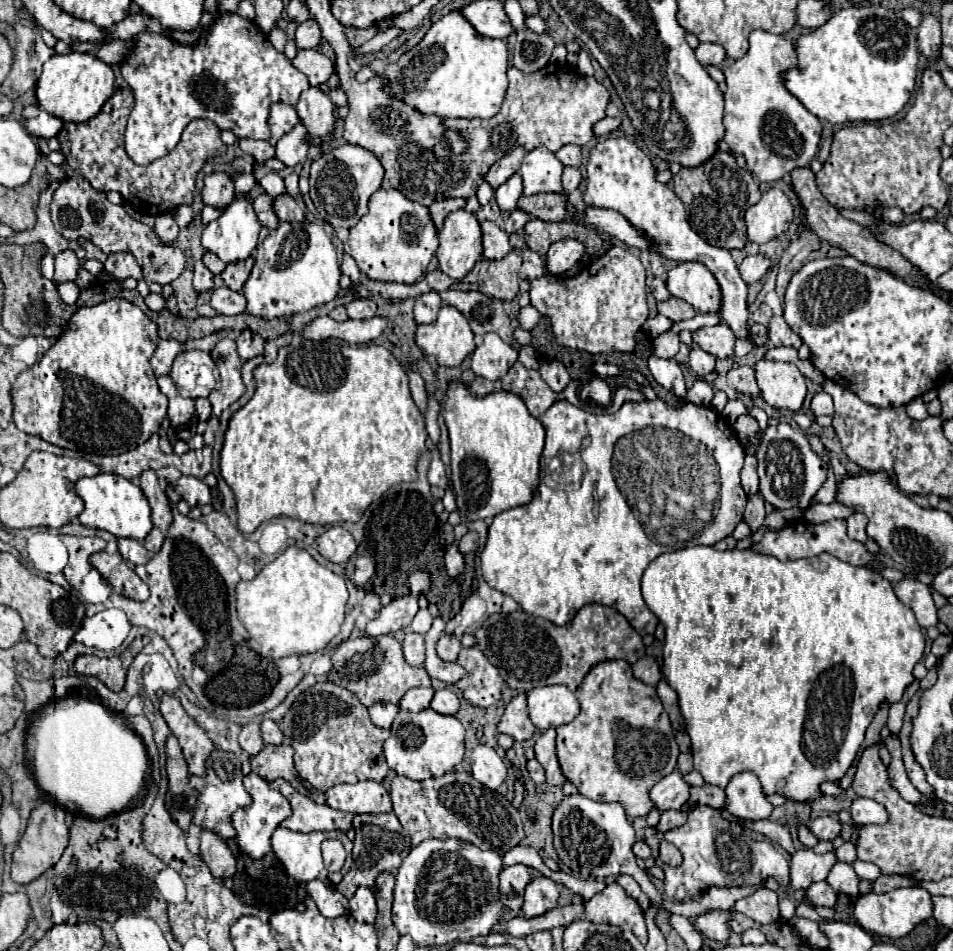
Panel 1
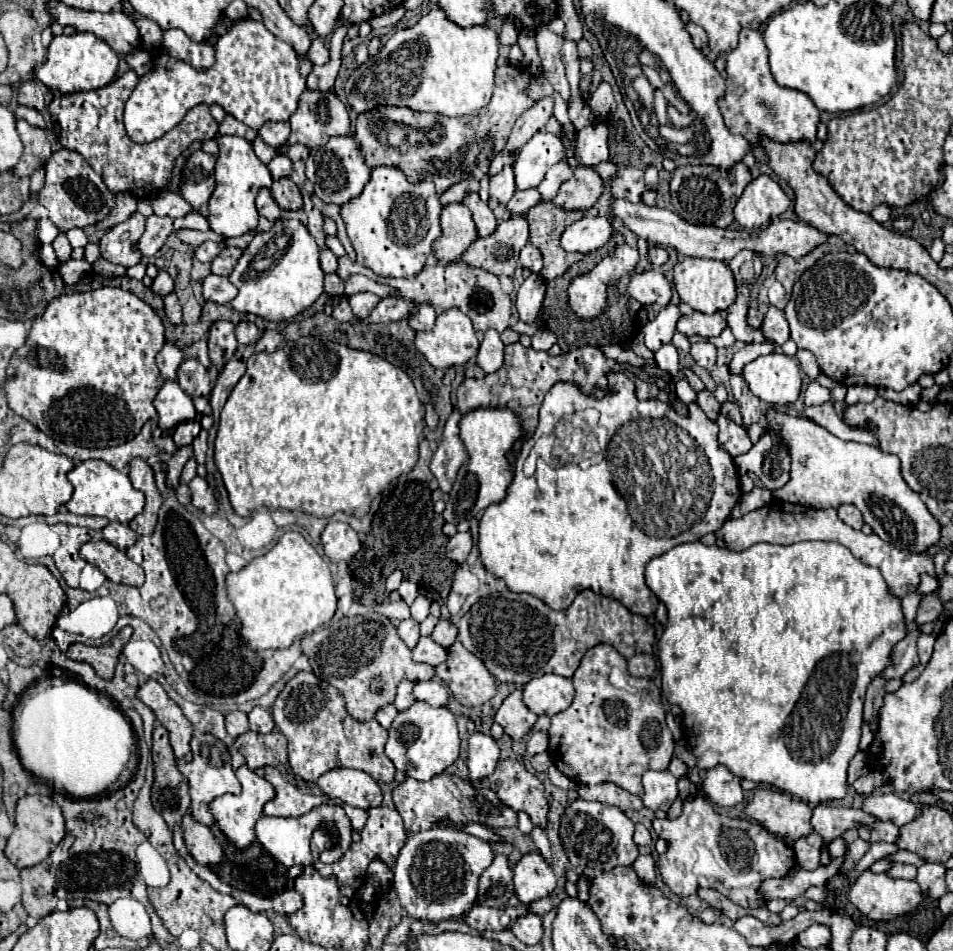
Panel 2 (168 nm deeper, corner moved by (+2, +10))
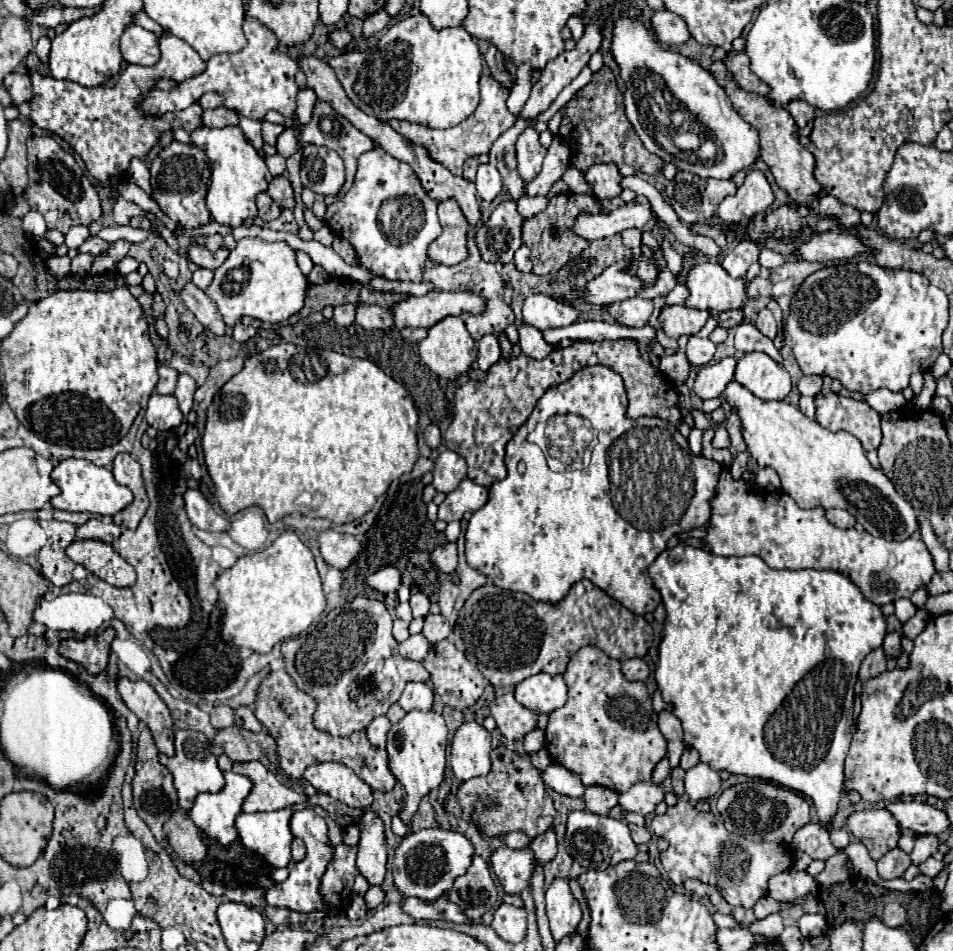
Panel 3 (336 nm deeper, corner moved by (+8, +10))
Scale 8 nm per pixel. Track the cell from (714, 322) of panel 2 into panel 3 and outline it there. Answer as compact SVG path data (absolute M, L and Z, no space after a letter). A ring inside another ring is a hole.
M674 305L674 307L664 307L660 311L658 321L668 337L678 339L682 335L696 335L704 327L708 317L710 317L708 311Z

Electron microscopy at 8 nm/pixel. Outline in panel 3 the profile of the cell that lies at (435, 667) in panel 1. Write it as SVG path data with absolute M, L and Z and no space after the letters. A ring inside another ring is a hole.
M422 633L410 635L410 637L408 637L406 641L402 641L400 647L398 647L400 655L406 657L406 659L412 659L412 661L422 661L422 659L426 657L428 649L430 649L430 643L426 641L426 637L424 637Z

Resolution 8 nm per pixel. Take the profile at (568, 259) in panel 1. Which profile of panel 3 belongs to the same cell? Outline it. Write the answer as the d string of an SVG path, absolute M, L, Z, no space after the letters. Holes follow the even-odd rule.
M636 195L634 201L622 205L612 213L580 217L580 221L576 221L576 233L580 233L580 237L588 241L594 241L632 227L644 229L652 219L654 219L654 211L650 201L644 195Z

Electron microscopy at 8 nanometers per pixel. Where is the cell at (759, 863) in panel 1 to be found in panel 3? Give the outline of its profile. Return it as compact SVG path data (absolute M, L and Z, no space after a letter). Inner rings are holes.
M680 797L664 815L654 815L650 829L668 841L668 849L660 853L660 861L676 885L682 885L686 879L712 883L730 905L754 907L756 901L768 893L768 879L790 869L794 861L792 851L784 845L752 843L744 841L744 837L732 837L732 833L724 829L720 815L698 811L686 797Z

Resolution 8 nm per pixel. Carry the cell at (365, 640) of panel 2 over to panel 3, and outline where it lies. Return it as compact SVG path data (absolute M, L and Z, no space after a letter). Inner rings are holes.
M364 595L354 597L344 607L332 609L316 627L294 639L282 643L282 657L286 663L286 673L294 679L296 687L316 699L314 727L328 731L330 735L348 737L362 731L378 715L386 715L392 703L400 699L400 693L408 681L428 681L430 673L418 661L410 661L398 655L396 639L392 637L392 617L386 605L378 599L368 599Z

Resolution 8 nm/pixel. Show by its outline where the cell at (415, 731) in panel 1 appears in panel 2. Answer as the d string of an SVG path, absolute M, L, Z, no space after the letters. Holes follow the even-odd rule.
M416 701L410 709L400 711L396 719L392 721L388 743L386 743L386 755L394 763L398 771L402 771L406 777L428 781L434 775L440 775L448 765L452 765L458 759L460 749L460 737L458 737L458 725L456 717L448 707L432 707L424 701Z

